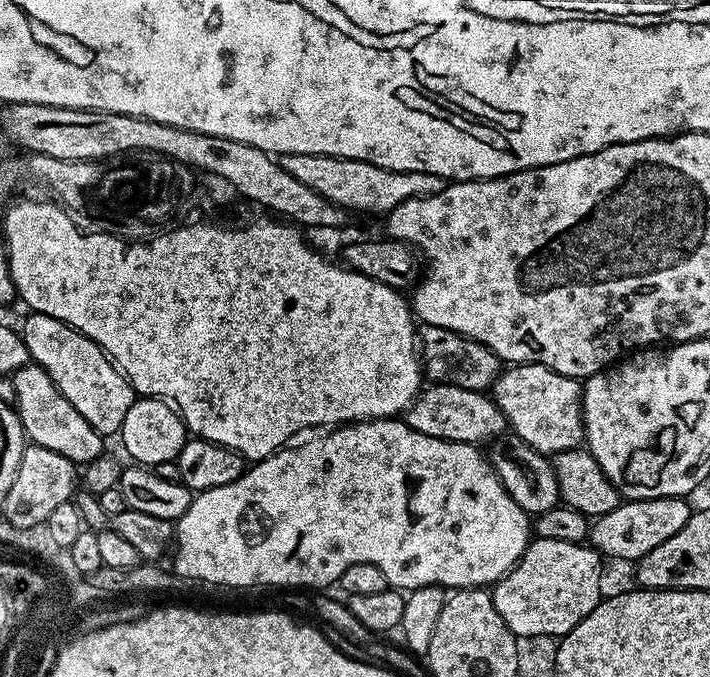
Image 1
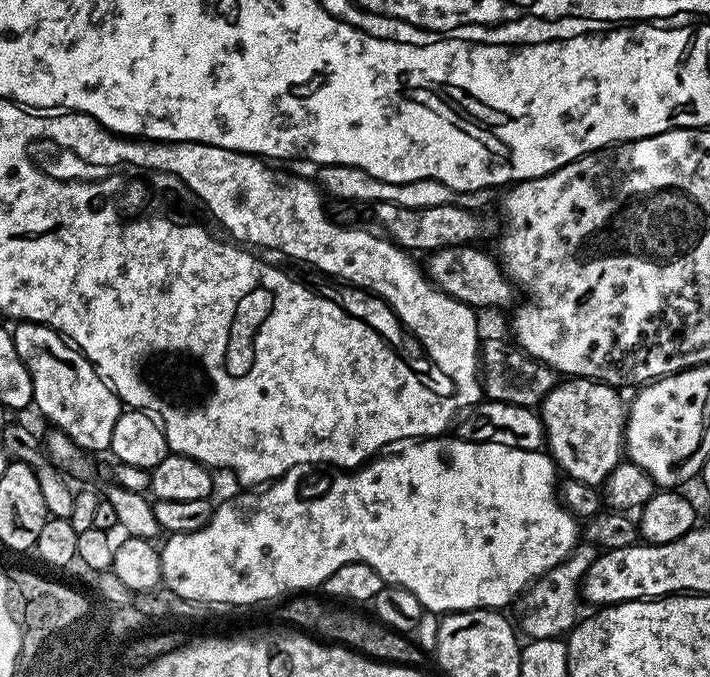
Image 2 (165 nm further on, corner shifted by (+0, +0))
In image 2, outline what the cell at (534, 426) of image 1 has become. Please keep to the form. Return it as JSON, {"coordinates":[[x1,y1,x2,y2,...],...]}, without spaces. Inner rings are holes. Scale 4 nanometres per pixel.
{"coordinates":[[583,378,561,379,546,394,538,408,540,421,544,423,546,448,567,479,600,486,622,463,626,400,620,396,623,395,611,384]]}

